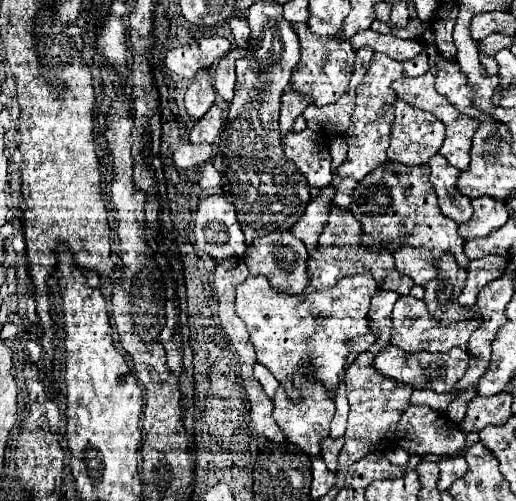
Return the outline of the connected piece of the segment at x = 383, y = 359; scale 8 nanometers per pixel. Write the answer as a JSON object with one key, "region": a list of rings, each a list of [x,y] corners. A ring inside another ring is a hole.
{"region":[[[386,346],[374,360],[374,368],[378,372],[382,372],[384,376],[390,376],[398,382],[406,382],[412,384],[412,388],[416,390],[434,390],[438,394],[442,392],[454,392],[458,380],[464,376],[466,368],[468,368],[468,352],[460,350],[460,348],[452,348],[450,352],[402,352],[398,346]]]}

